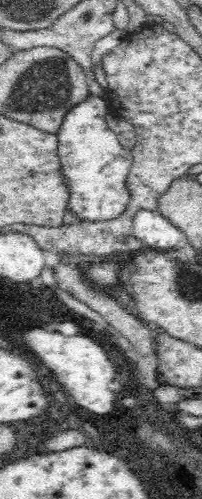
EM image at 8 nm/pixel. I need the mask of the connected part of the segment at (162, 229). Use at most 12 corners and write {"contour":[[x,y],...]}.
{"contour":[[157,211],[136,212],[145,248],[172,250],[185,234]]}

